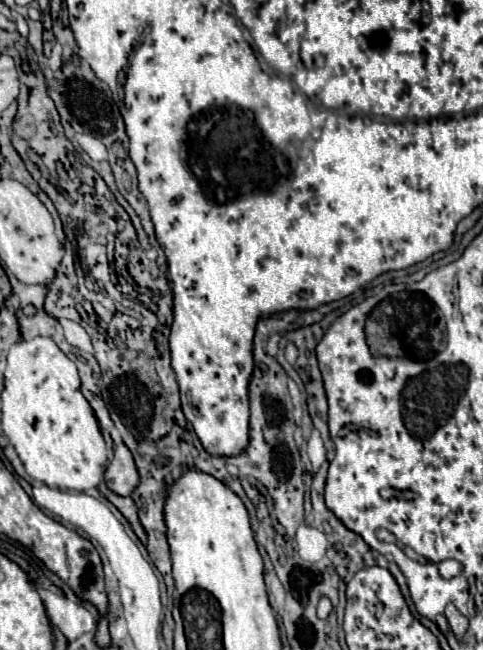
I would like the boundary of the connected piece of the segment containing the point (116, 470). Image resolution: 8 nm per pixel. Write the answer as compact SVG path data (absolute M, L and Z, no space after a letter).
M121 443L105 471L105 485L119 497L131 497L139 485L139 473L129 449Z

